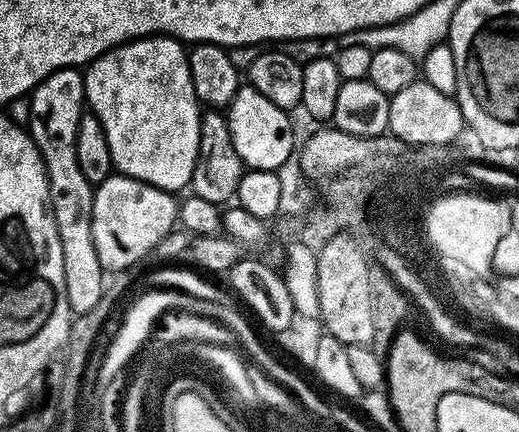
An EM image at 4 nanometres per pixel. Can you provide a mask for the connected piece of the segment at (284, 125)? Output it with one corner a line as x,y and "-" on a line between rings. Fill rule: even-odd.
251,85
241,86
240,92
228,104
226,114
234,149
238,149
238,157
244,162
245,168
276,172
294,151
288,112
274,105
274,101
262,97
262,93

